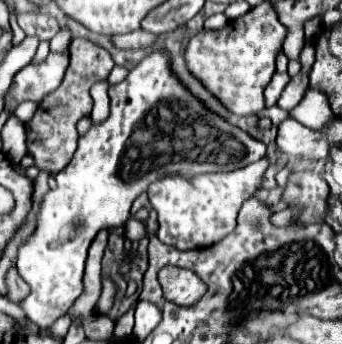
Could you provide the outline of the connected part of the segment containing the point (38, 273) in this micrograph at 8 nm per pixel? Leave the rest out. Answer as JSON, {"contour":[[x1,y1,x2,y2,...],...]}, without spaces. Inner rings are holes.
{"contour":[[154,50,148,54,130,74,120,82,110,86,110,114,104,122,92,124,86,134,78,138,78,148,70,164,56,174,56,188,50,190,40,206,38,228,34,236,18,252,18,274,30,284,30,294,20,302,28,320,46,328,64,316,76,298,82,294,82,274,86,264,86,252,104,228,122,226,130,218,132,202,148,190,148,186,164,176,194,176,204,172,228,172,244,168,266,154,266,144,252,138,238,126,232,126,212,110,208,110,172,72,170,54]]}

